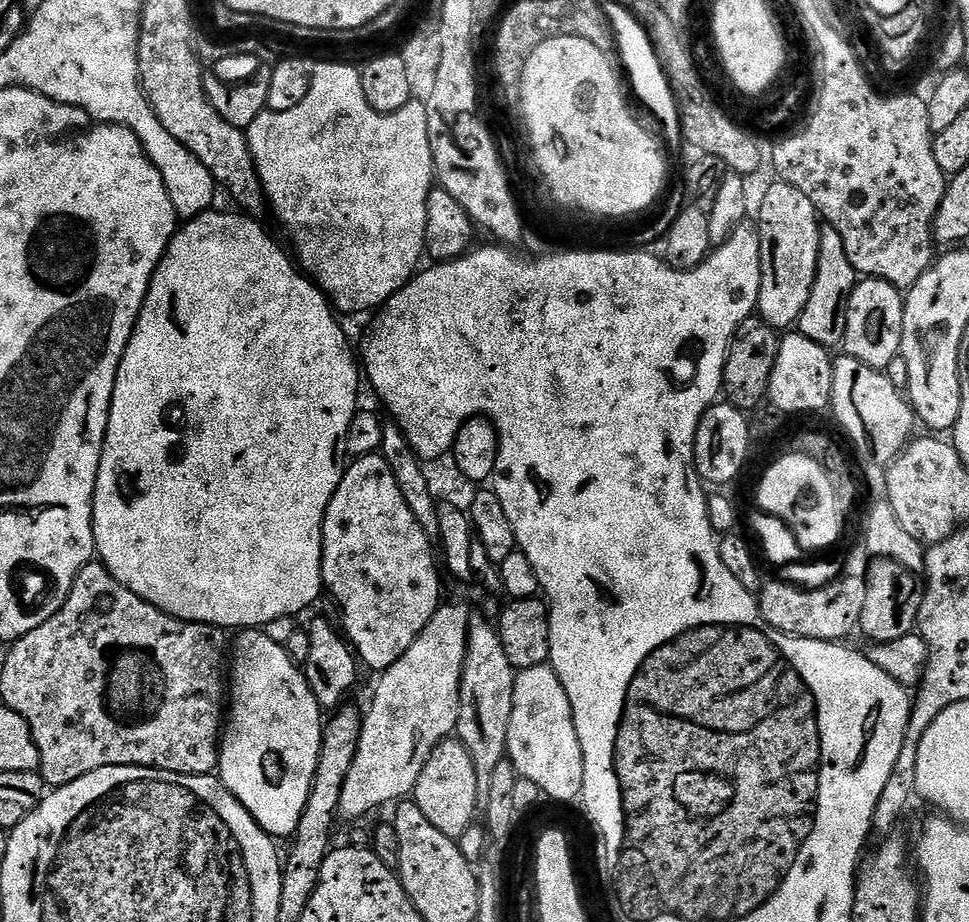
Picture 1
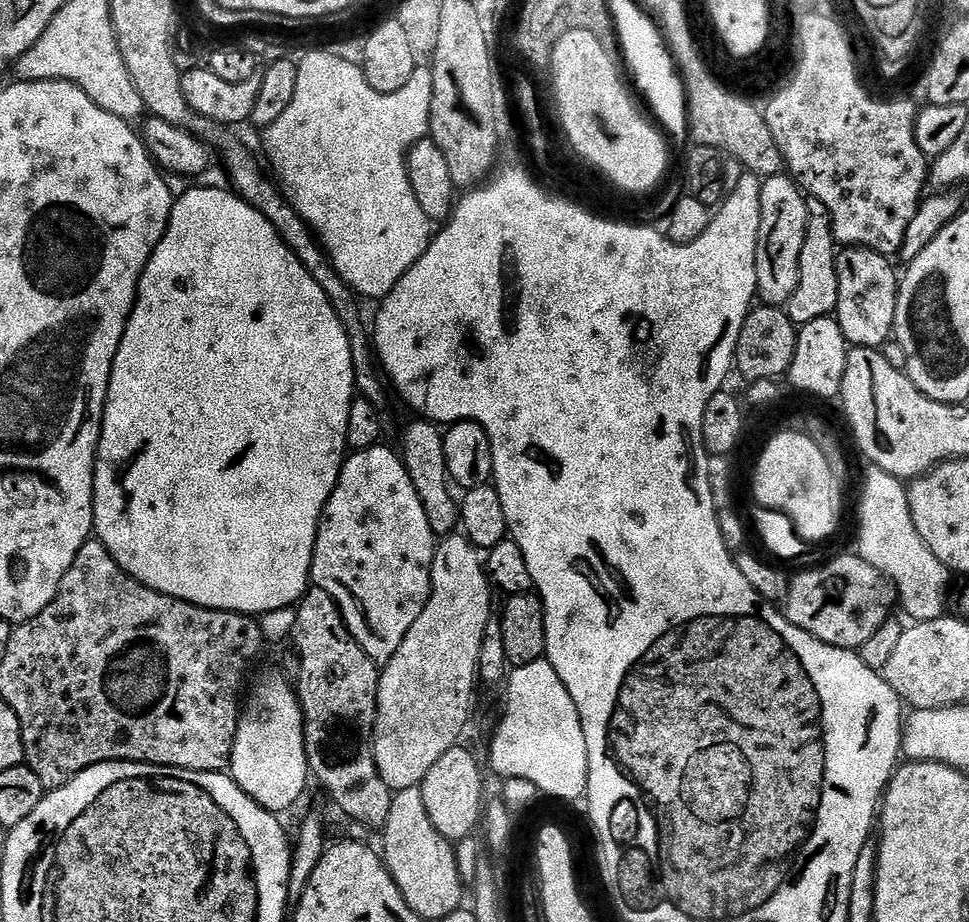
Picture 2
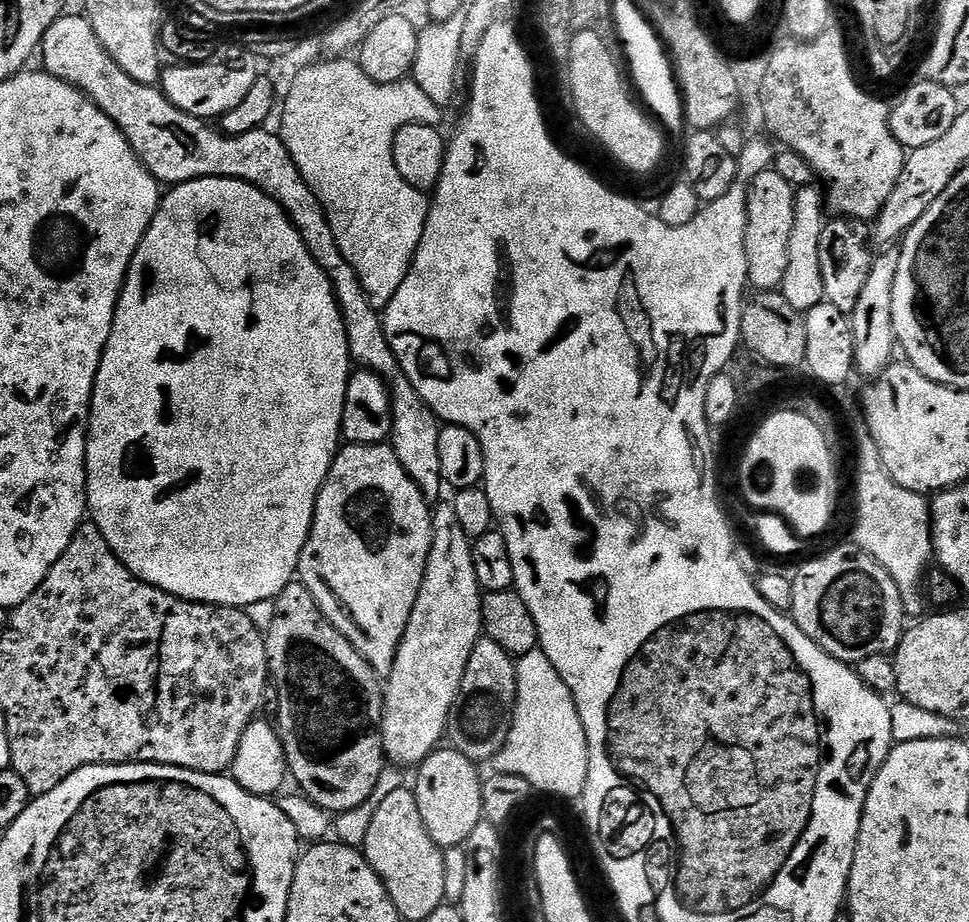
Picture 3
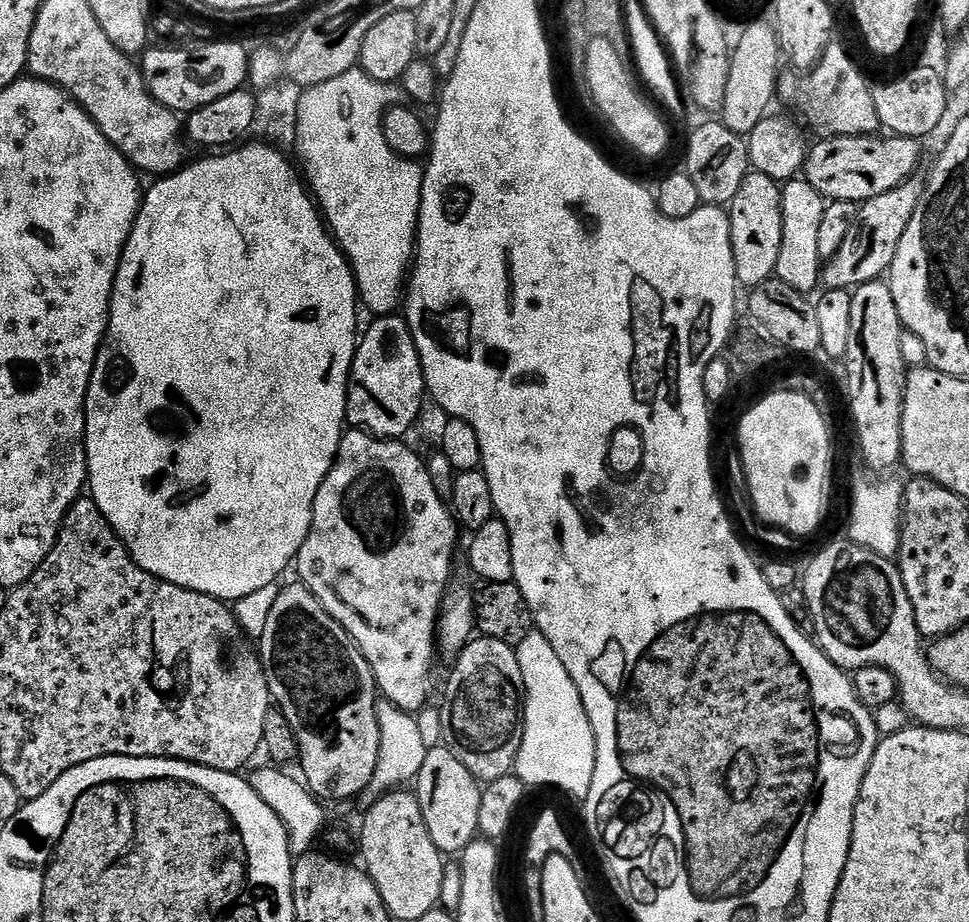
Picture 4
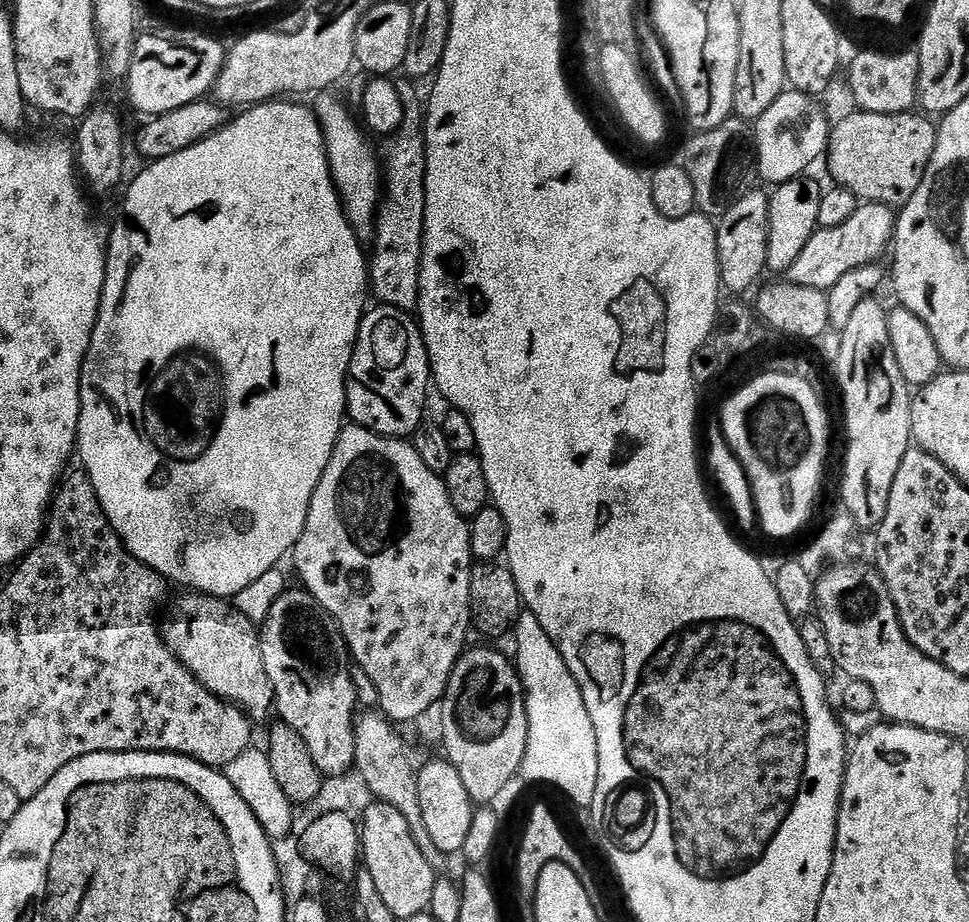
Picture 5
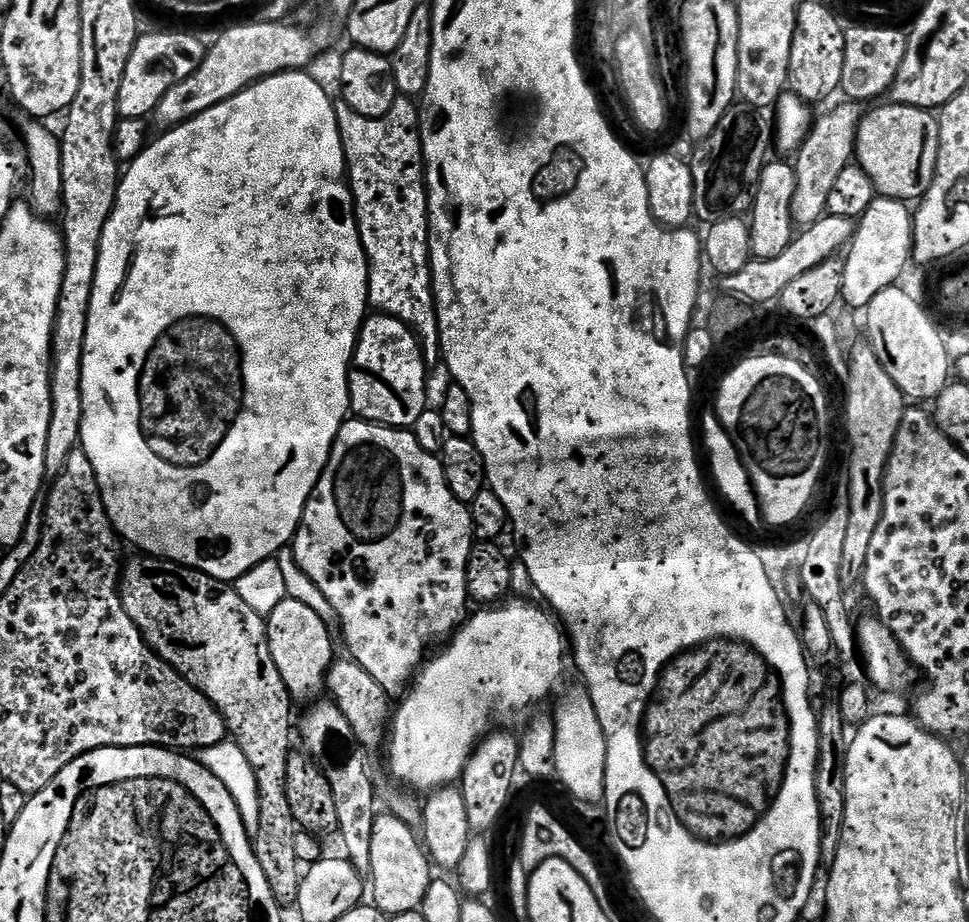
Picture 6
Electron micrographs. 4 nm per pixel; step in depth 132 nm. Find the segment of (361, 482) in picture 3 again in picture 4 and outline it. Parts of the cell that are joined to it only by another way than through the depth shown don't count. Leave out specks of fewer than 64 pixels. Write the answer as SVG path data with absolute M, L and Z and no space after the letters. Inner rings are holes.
M359 430L345 431L340 440L338 454L330 474L322 482L318 490L318 498L314 498L314 510L312 511L312 525L306 542L302 542L300 552L294 561L295 571L300 571L299 579L307 588L320 599L331 601L332 595L336 596L354 615L358 616L364 626L347 627L352 639L360 648L361 654L370 662L370 670L376 679L376 687L379 695L388 699L394 706L411 714L418 713L420 707L428 700L432 692L432 667L436 664L438 657L438 625L440 614L444 607L444 598L450 590L452 580L452 559L456 556L456 532L458 525L450 511L449 505L434 490L434 482L430 482L427 463L412 448L407 448L400 440L381 440L379 436L369 436L366 432Z

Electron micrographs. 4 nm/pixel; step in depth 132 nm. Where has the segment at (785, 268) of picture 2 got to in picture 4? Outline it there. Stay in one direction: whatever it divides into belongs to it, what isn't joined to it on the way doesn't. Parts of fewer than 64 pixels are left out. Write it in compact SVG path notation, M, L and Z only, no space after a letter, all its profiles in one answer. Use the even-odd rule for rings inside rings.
M755 170L749 171L748 177L738 186L738 194L734 194L732 203L727 209L730 218L730 238L734 250L734 266L736 279L745 289L751 290L773 279L778 266L778 254L782 251L782 194L781 185L774 178Z

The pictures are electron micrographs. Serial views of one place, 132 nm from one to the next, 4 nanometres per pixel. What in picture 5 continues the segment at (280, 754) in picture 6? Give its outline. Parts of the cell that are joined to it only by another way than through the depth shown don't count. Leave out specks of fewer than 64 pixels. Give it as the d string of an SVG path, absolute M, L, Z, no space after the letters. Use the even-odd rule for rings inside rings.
M188 590L172 604L168 617L162 620L162 635L164 643L182 663L191 670L199 684L206 686L214 695L241 708L248 719L253 722L264 720L268 715L273 715L276 695L274 686L270 682L270 674L266 672L266 662L262 658L260 633L257 625L246 618L237 610L235 603L218 596L206 596L202 592Z

